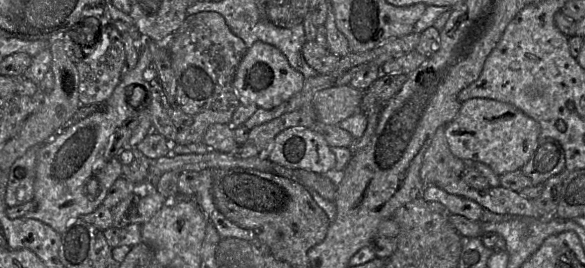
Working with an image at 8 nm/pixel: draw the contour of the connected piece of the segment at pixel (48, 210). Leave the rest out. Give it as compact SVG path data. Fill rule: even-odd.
M144 43L139 50L137 65L122 75L112 96L102 103L100 110L60 130L51 140L40 145L32 209L24 215L25 218L40 220L62 234L70 221L92 213L102 205L111 186L123 177L118 152L137 147L153 130L148 82L144 77L150 66L154 66L153 58ZM136 87L144 89L145 98L139 107L134 108L129 99Z

